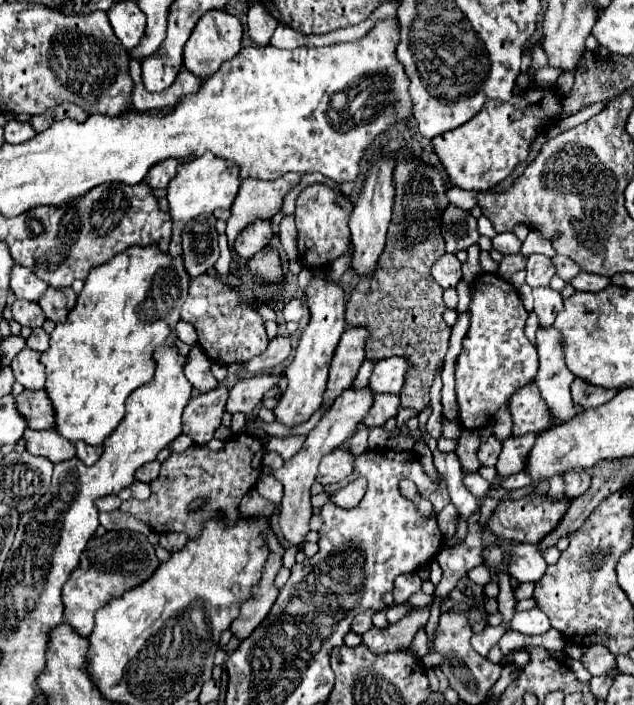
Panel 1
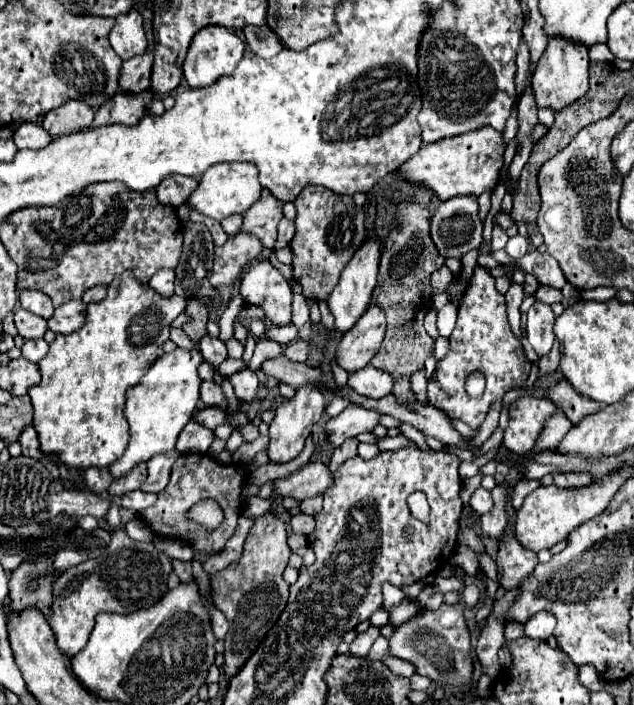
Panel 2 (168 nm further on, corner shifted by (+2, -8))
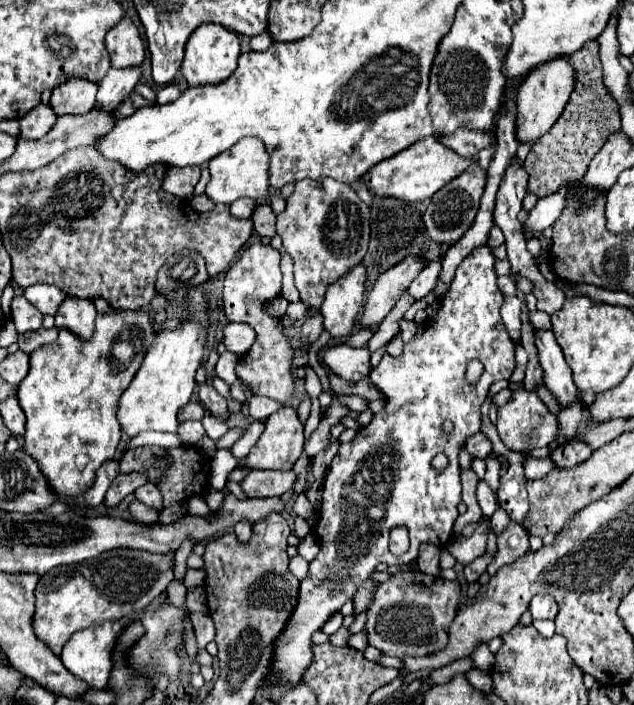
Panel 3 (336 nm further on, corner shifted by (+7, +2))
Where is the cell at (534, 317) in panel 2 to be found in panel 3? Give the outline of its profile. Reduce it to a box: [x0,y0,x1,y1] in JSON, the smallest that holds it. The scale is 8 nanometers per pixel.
[536,330,580,410]

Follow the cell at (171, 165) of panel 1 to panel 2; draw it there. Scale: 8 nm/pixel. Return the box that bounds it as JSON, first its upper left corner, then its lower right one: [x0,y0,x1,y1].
[155,174,197,206]

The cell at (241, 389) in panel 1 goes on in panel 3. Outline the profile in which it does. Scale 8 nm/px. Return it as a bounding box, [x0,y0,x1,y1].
[178,402,204,422]

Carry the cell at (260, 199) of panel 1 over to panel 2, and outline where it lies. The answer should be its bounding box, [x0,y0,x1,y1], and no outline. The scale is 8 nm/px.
[241,190,283,250]

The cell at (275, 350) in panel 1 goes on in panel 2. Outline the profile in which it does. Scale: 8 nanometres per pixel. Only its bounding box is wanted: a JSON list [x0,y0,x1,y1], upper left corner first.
[283,340,309,362]

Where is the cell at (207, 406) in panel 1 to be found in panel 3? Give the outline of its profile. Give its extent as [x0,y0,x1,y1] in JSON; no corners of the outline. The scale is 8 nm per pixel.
[178,420,204,446]

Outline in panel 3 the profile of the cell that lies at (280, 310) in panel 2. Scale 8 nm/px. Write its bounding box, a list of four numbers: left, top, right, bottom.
[224,242,294,404]

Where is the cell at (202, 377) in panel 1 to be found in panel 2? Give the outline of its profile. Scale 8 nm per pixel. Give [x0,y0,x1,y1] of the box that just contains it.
[201,380,223,406]

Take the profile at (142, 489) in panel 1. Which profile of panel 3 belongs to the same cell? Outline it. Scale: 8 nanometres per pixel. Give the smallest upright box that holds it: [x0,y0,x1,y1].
[136,484,164,510]

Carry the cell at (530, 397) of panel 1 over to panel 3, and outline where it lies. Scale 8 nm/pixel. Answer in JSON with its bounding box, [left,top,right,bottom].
[496,388,558,452]

